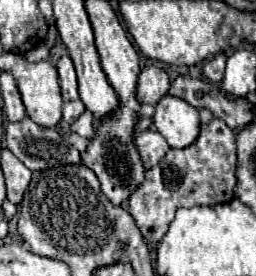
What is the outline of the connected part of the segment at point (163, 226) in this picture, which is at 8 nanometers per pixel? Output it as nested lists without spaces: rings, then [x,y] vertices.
[[[212,118],[208,124],[200,126],[200,134],[190,146],[182,150],[170,148],[162,162],[146,172],[146,180],[130,196],[128,210],[142,236],[148,242],[158,242],[166,234],[178,208],[230,202],[236,184],[236,132],[220,118]]]

